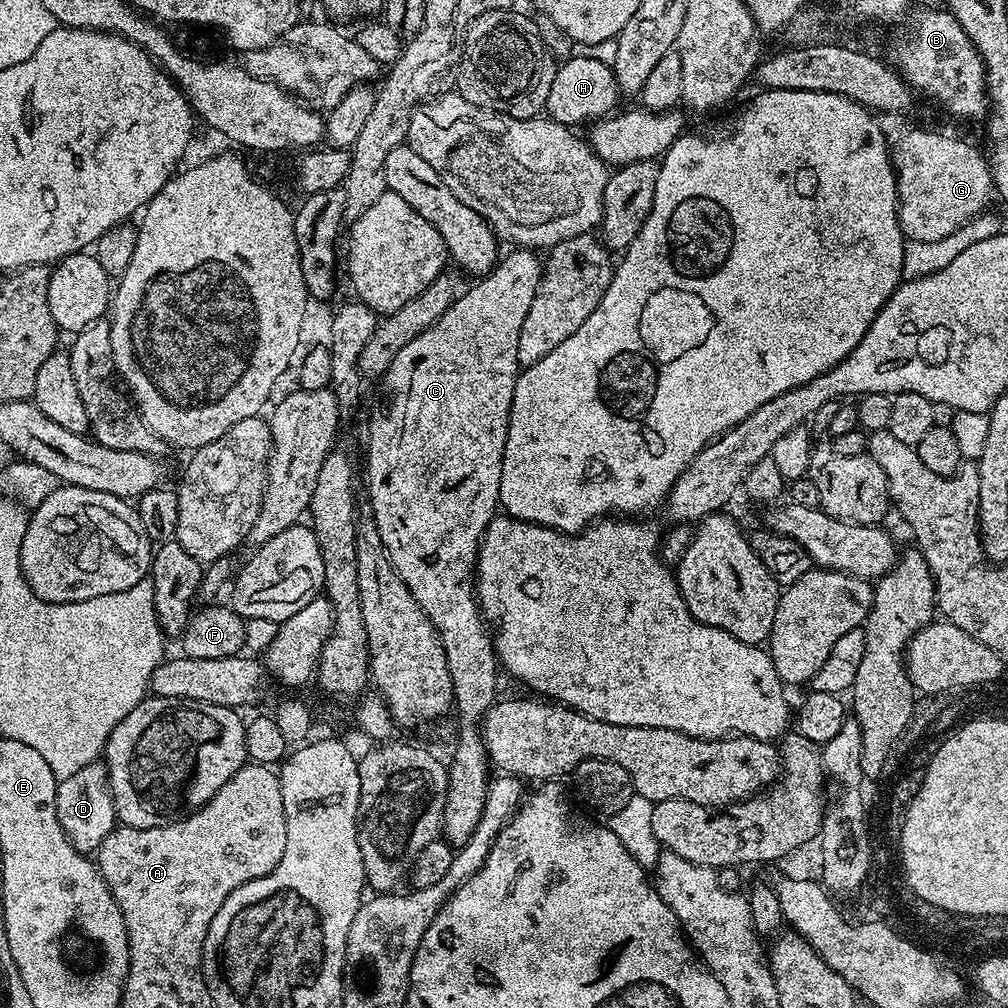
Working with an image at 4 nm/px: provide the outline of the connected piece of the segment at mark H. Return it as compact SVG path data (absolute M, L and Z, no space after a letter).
M576 54L557 67L554 82L550 86L550 98L546 98L544 107L547 119L577 126L576 124L587 125L589 122L602 120L605 116L615 113L619 100L622 100L622 93L620 84L612 73L611 63L604 61L603 64L596 56Z

